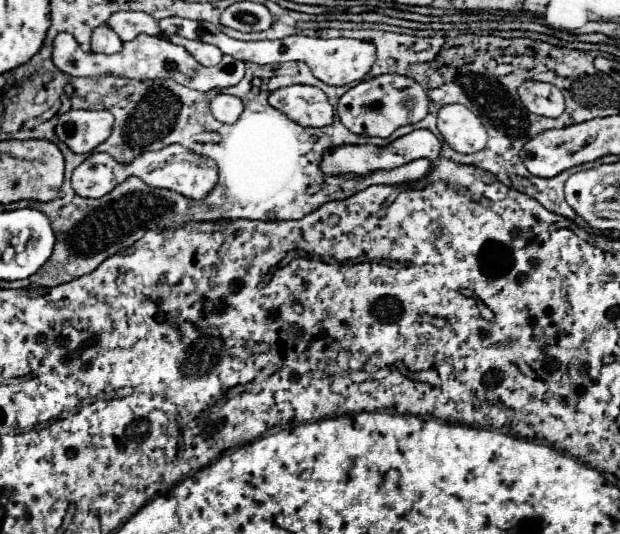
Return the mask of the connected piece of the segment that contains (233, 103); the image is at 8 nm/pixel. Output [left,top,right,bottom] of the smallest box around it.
[211,93,243,123]

